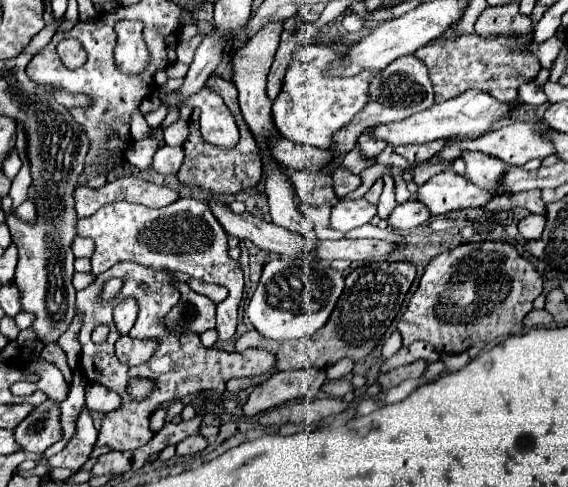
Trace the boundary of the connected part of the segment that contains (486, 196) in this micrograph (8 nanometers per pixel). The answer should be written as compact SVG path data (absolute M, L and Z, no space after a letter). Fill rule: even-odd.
M453 170L435 174L417 190L417 200L421 200L433 216L445 216L465 208L479 208L495 196L497 192L485 192Z

